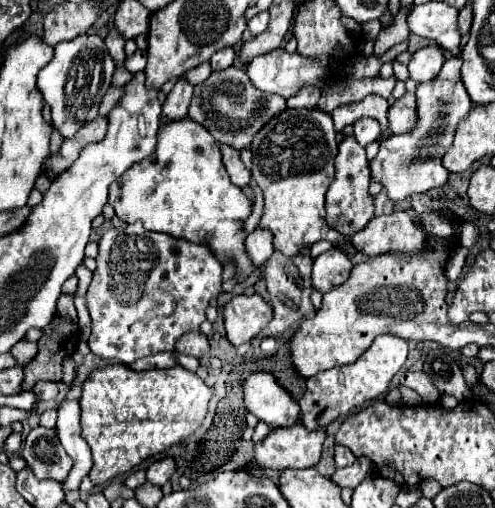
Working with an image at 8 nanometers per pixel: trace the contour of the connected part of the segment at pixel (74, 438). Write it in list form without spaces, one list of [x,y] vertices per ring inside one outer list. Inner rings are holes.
[[[79,398],[75,400],[65,400],[57,406],[57,436],[63,444],[63,448],[75,458],[75,466],[63,484],[63,490],[75,490],[79,488],[79,482],[85,474],[89,474],[93,460],[91,460],[91,450],[87,442],[81,436],[81,424],[79,424]]]

